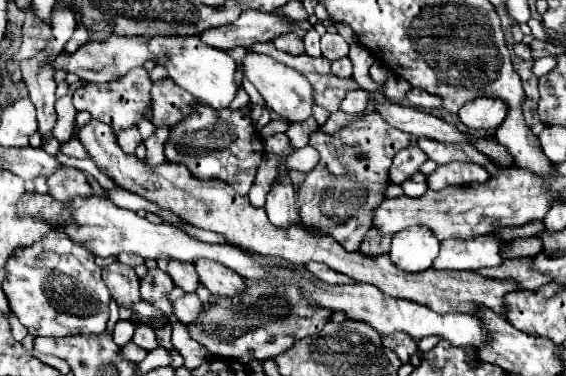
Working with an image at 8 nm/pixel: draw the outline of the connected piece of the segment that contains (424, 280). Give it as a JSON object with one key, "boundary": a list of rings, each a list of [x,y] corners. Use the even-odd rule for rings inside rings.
{"boundary":[[[89,120],[77,134],[77,140],[87,150],[89,158],[123,190],[143,196],[145,200],[157,204],[163,210],[173,212],[191,226],[223,234],[227,240],[239,244],[241,248],[253,250],[257,254],[281,256],[293,264],[307,264],[311,260],[323,262],[329,268],[347,274],[355,282],[365,282],[377,286],[383,294],[395,298],[407,298],[417,304],[431,308],[433,312],[471,312],[475,314],[479,306],[485,306],[497,314],[505,314],[501,296],[517,290],[511,282],[497,282],[493,278],[483,278],[475,272],[457,272],[457,270],[423,270],[423,272],[405,272],[393,264],[389,254],[365,256],[361,252],[347,252],[331,234],[321,230],[309,230],[301,222],[287,228],[273,226],[267,218],[265,208],[255,208],[247,196],[239,196],[227,182],[211,180],[203,182],[195,178],[183,164],[163,162],[155,168],[149,168],[145,160],[139,160],[135,154],[125,154],[115,138],[115,132],[99,122]]]}

